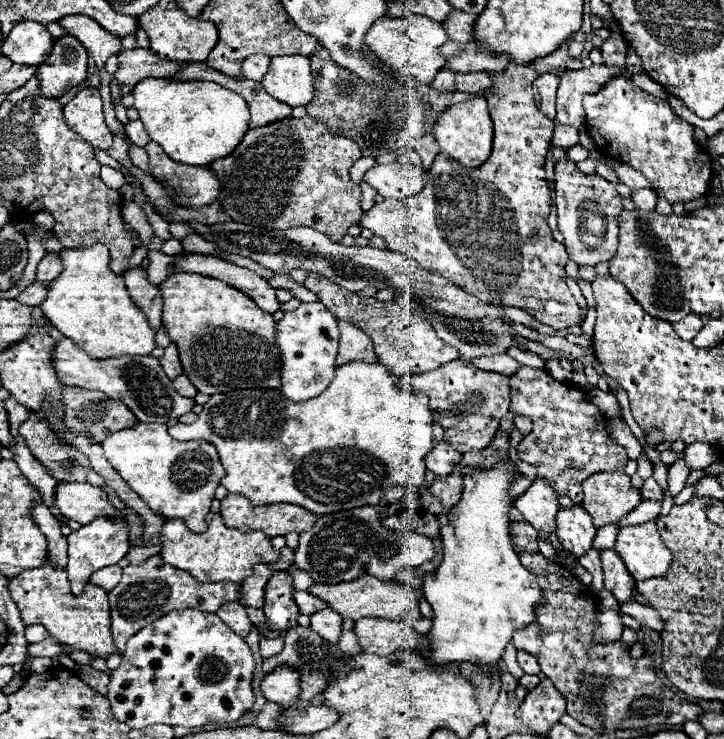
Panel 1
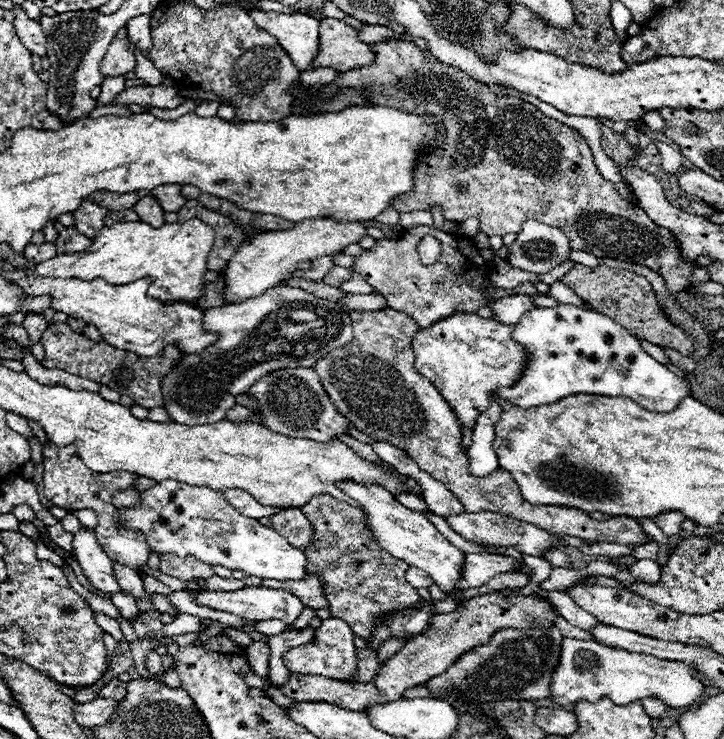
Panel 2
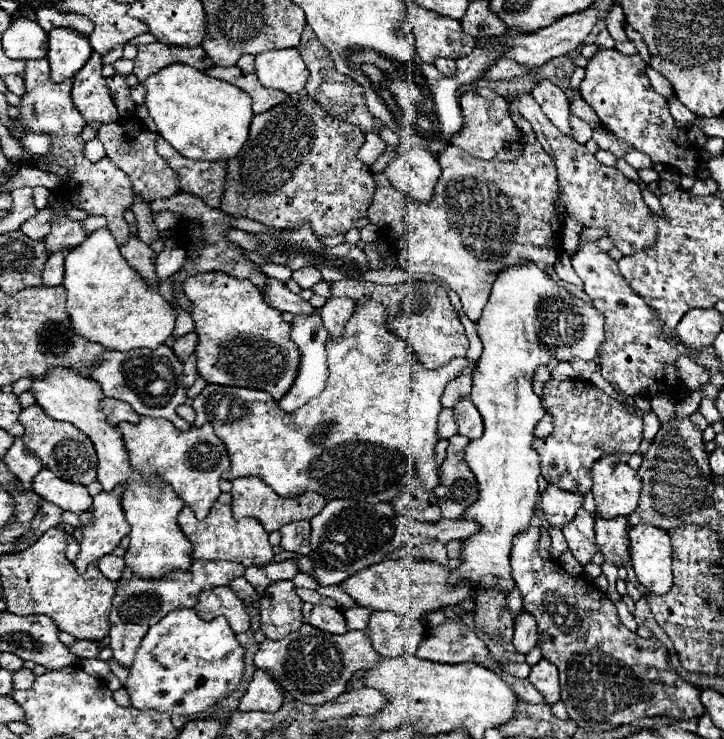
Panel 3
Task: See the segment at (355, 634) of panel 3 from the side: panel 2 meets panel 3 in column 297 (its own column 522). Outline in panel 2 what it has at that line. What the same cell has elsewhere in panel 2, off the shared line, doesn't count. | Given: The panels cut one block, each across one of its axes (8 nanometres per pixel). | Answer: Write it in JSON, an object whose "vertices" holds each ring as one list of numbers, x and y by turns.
{"vertices":[[556,626,546,630,514,630,502,628,484,646,472,648,446,672,430,678,426,688,434,698,442,698,442,690,454,686,468,700,498,702,498,700,540,700,550,696,550,676,560,662,562,634]]}

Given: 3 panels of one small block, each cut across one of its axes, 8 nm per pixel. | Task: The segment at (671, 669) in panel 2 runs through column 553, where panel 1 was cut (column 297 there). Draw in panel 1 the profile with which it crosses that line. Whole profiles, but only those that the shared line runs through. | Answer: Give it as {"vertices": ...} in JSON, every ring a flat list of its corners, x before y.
{"vertices":[[278,666,274,672,266,674,260,680,260,690,268,702,278,704,280,708,290,708,300,700,298,698,300,686,298,686,296,670,288,666]]}

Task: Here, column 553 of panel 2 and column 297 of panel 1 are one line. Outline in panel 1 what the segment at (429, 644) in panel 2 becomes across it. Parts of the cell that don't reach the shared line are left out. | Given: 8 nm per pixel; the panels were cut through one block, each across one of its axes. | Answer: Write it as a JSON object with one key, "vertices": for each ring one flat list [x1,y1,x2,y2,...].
{"vertices":[[276,572,266,584,266,602,264,602,264,616,266,628,276,632,286,632,298,626,300,610,292,598,294,586,292,576,288,572]]}

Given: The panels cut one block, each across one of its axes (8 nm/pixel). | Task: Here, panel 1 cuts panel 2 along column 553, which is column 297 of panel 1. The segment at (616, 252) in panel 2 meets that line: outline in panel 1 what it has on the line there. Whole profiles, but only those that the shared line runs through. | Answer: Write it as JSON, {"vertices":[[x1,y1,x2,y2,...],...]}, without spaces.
{"vertices":[[284,118,268,126,248,130,240,146,226,158,210,164,210,168,220,178,218,202,222,210,234,220,250,226,268,226,274,230,286,230,292,226,308,226,320,230,330,240,340,242,352,224,360,222,360,184,352,182,348,170,360,158,360,146,344,136,334,136,328,132,326,124,312,118]]}

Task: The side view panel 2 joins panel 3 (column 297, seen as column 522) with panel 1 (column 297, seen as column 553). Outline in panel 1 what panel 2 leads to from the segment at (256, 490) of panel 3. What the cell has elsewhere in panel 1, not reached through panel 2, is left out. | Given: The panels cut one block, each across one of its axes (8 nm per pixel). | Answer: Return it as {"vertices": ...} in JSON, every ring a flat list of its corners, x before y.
{"vertices":[[228,494,226,498,222,498,222,508,220,514,224,518,224,524,228,528,240,528,240,530,264,530,268,538,274,536,284,536,288,532,304,532,308,530,308,526,312,526,312,522,316,522,316,514,308,512,302,506,294,506,294,504,266,504,266,506,254,506,246,496,242,494]]}

